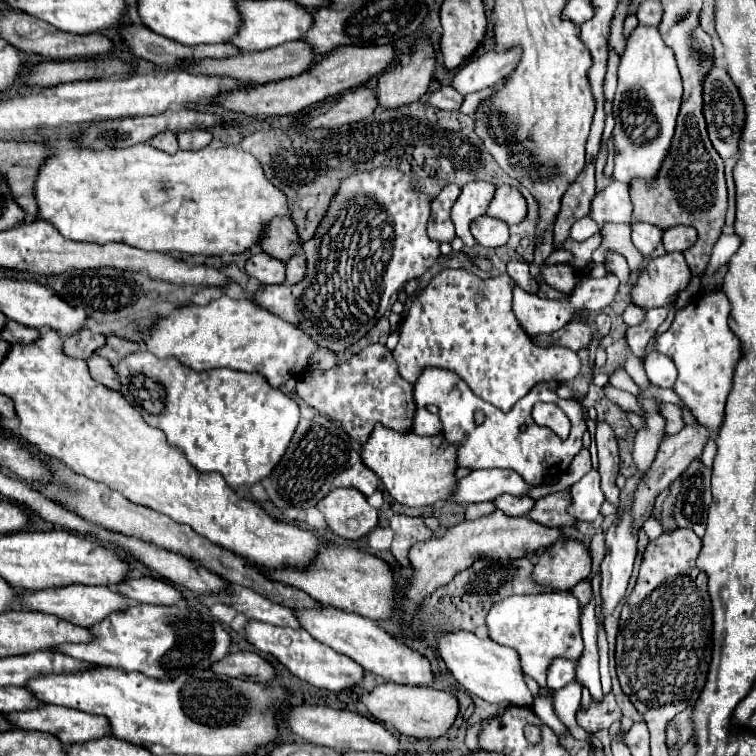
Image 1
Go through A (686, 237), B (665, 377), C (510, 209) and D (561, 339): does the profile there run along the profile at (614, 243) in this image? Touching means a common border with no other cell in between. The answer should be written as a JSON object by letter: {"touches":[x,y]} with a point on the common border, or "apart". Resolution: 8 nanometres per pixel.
{"A":"apart","B":"apart","C":"apart","D":"apart"}

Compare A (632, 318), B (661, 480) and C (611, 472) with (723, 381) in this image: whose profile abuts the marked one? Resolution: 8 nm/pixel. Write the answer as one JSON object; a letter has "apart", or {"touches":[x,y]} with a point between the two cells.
{"A":"apart","B":{"touches":[705,429]},"C":"apart"}

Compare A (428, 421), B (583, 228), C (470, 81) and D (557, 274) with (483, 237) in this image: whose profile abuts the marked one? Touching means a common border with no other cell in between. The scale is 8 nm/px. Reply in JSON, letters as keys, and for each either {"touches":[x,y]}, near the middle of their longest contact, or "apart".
{"A":"apart","B":"apart","C":"apart","D":"apart"}

